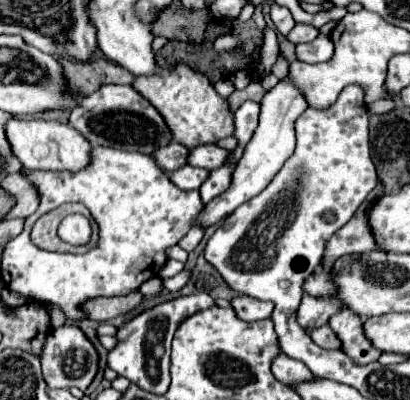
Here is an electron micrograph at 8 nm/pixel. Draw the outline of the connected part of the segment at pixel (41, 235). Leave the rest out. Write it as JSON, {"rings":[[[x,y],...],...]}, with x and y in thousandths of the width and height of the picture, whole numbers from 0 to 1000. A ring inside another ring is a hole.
{"rings":[[[154,510],[124,530],[115,530],[110,540],[100,540],[85,565],[80,565],[80,580],[76,580],[76,600],[95,615],[95,620],[110,620],[110,625],[134,625],[134,630],[217,630],[232,610],[237,610],[237,570],[232,570],[232,550],[222,545],[217,525],[202,515],[202,510]],[[163,535],[207,535],[217,550],[222,550],[222,565],[227,565],[227,595],[217,610],[202,610],[202,615],[173,615],[163,605],[154,605],[139,585],[139,570],[149,560],[149,550],[163,540]]]}

